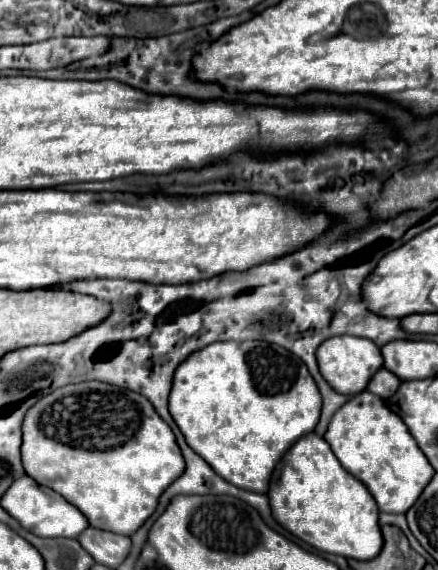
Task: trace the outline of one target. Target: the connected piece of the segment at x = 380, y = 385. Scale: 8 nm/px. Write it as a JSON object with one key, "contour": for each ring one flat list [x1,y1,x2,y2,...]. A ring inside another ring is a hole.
{"contour":[[382,367,378,373,374,373,374,379,370,381,370,387,366,387,366,389,376,393,378,397,386,399,386,397,390,397,398,389,398,385,400,385,400,379,392,371,386,371]]}

